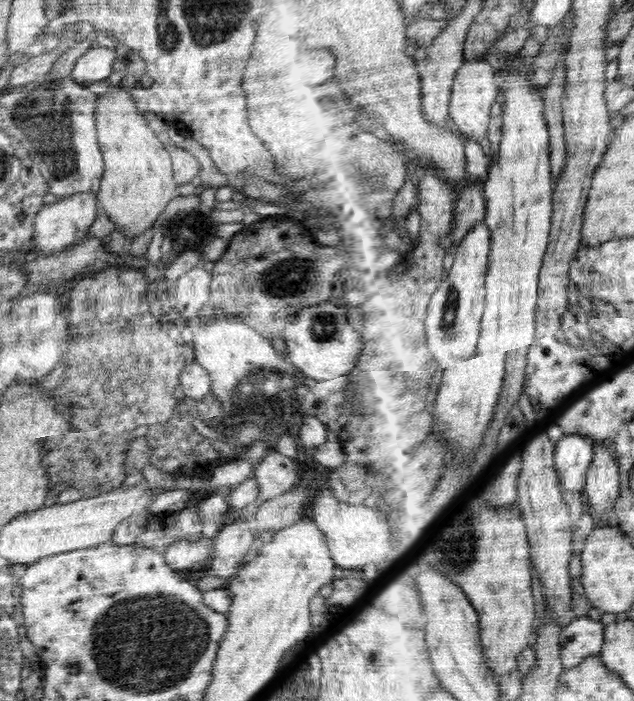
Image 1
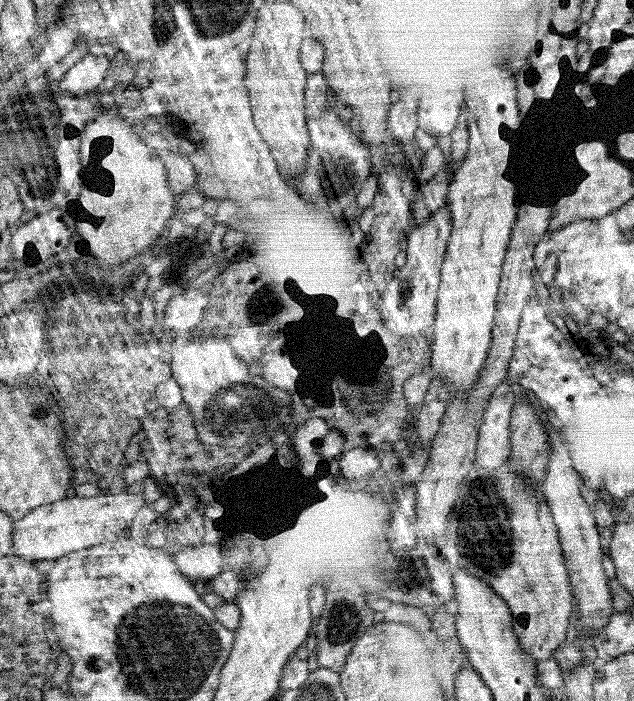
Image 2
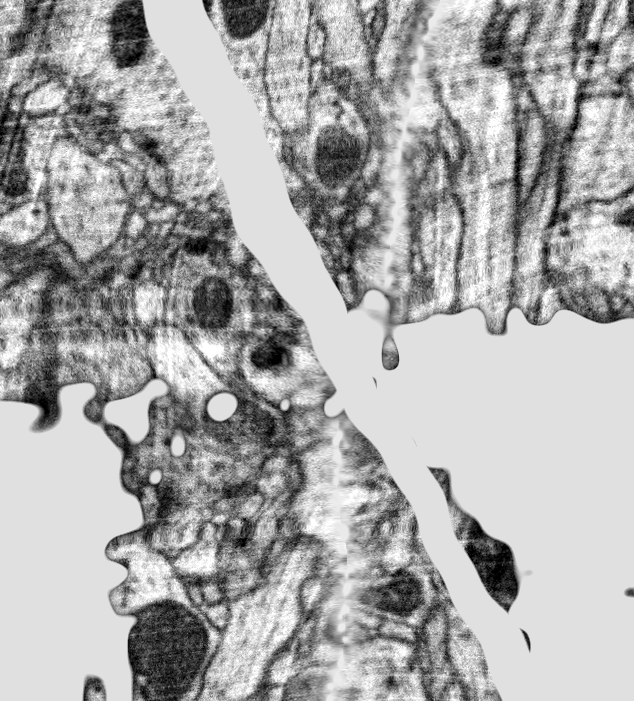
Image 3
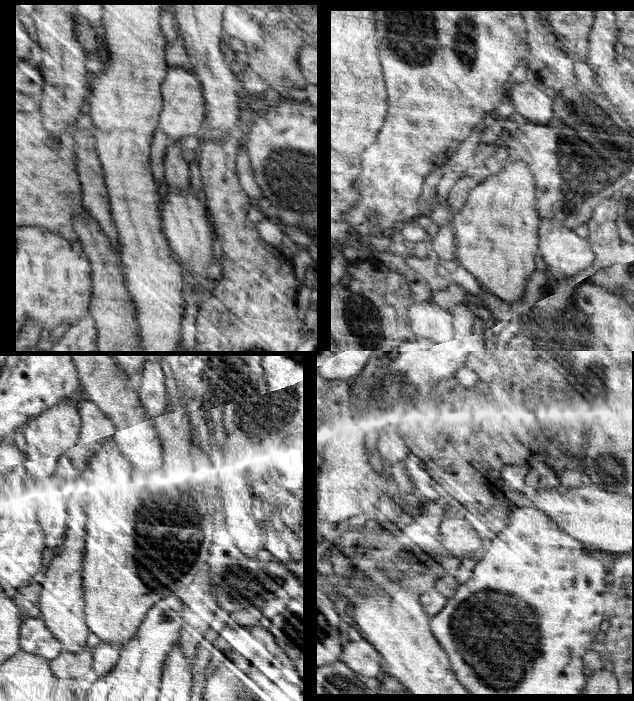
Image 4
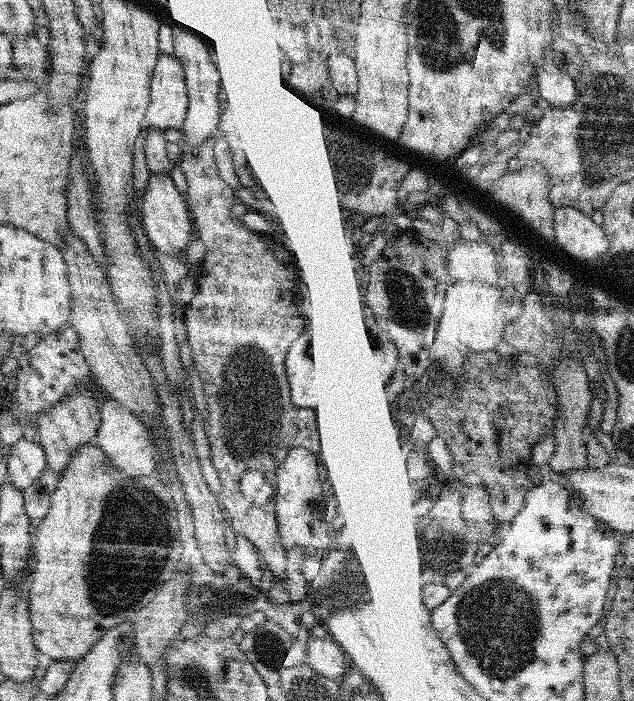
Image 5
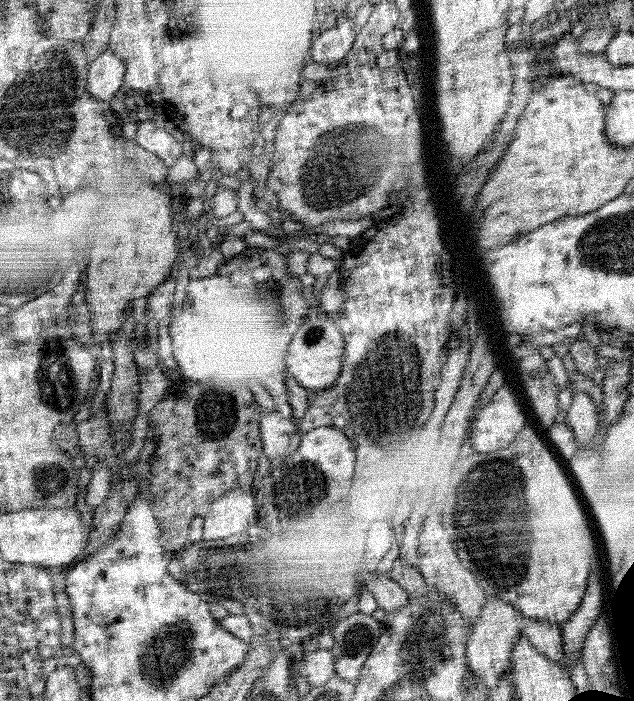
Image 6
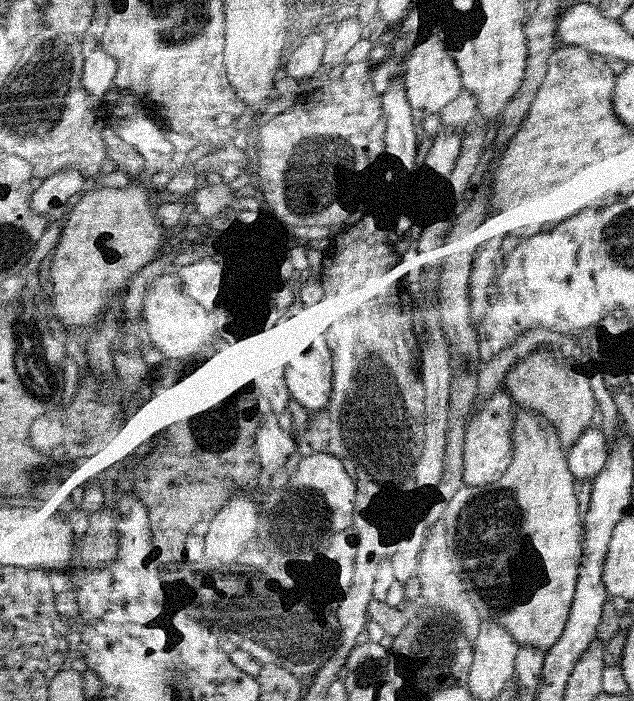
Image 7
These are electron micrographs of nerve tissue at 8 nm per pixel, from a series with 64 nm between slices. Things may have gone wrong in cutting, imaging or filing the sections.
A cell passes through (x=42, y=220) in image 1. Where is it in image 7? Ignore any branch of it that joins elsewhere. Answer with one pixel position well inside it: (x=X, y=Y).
(x=57, y=187)

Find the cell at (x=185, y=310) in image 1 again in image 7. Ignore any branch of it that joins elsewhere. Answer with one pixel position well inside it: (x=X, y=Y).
(x=202, y=281)

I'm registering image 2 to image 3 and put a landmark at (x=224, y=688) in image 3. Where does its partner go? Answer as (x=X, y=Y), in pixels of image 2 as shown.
(x=239, y=691)

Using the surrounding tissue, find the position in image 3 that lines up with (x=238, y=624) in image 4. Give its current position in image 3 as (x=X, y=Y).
(x=399, y=633)

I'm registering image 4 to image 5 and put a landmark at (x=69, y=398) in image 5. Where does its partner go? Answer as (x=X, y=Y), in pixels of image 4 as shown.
(x=52, y=399)

